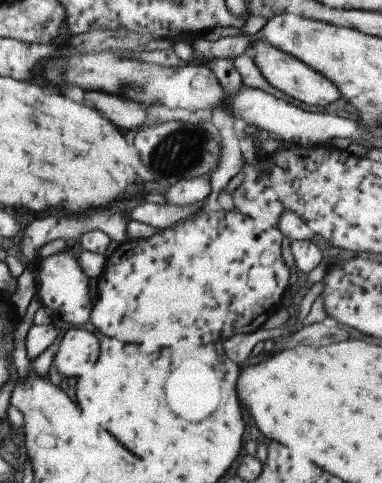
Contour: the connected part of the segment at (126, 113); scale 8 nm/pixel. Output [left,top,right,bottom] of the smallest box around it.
[87,92,147,130]

